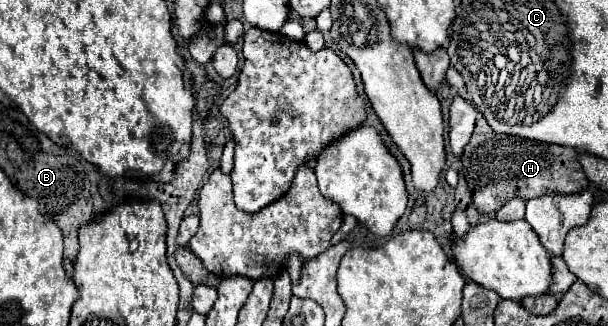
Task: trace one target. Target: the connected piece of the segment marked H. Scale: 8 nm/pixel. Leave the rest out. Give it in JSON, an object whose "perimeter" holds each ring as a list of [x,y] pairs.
{"perimeter":[[[483,117],[477,119],[473,137],[465,147],[465,153],[461,155],[461,163],[463,163],[461,171],[473,193],[475,209],[481,215],[501,209],[513,197],[529,201],[549,193],[559,195],[579,193],[585,187],[589,187],[589,181],[581,171],[579,155],[575,149],[527,141],[523,137],[499,135],[491,131],[489,123]]]}

